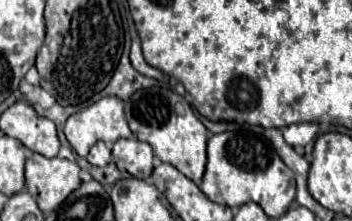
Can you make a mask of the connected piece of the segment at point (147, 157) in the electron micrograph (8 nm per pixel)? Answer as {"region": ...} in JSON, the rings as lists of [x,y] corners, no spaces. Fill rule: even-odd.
{"region":[[[137,138],[117,140],[113,146],[113,160],[119,170],[133,178],[147,180],[153,172],[153,150],[147,142],[139,142]]]}

